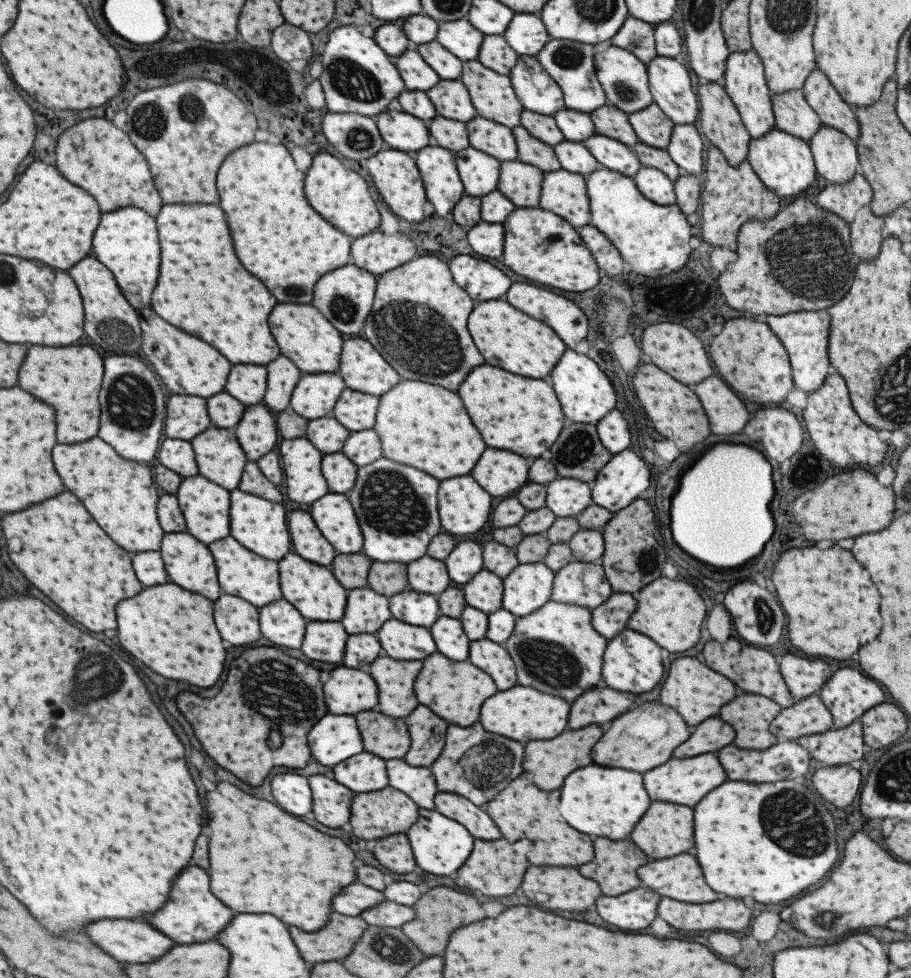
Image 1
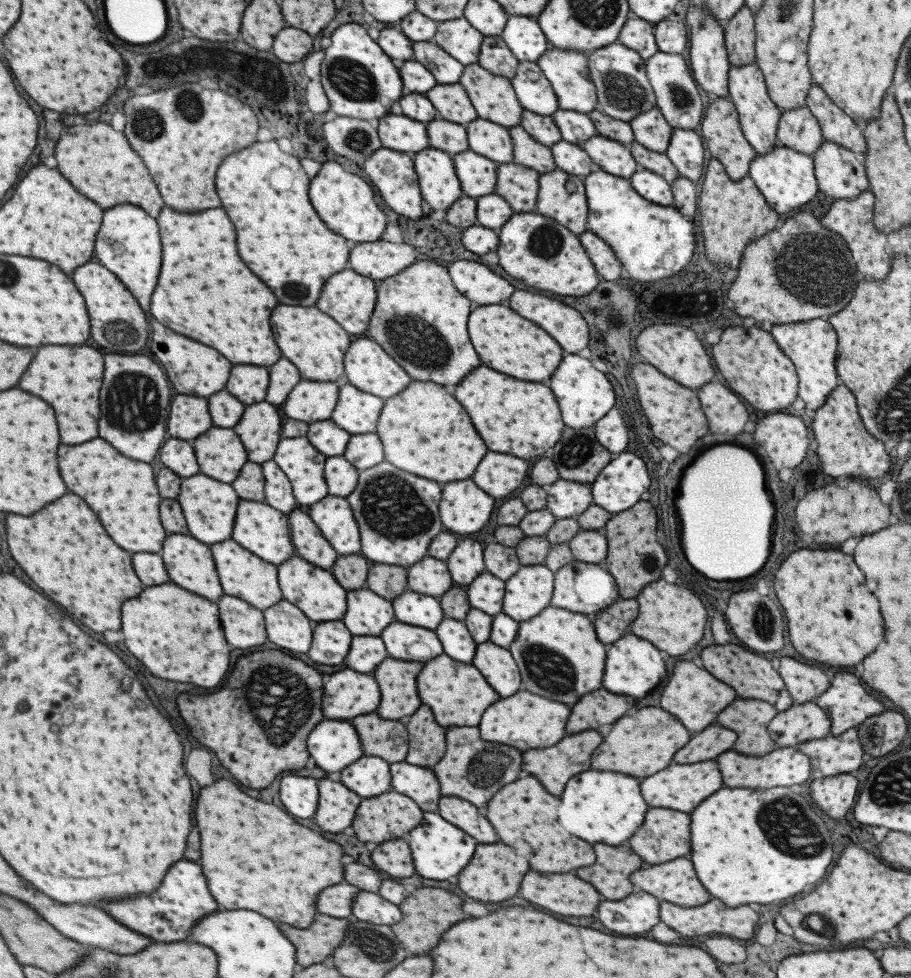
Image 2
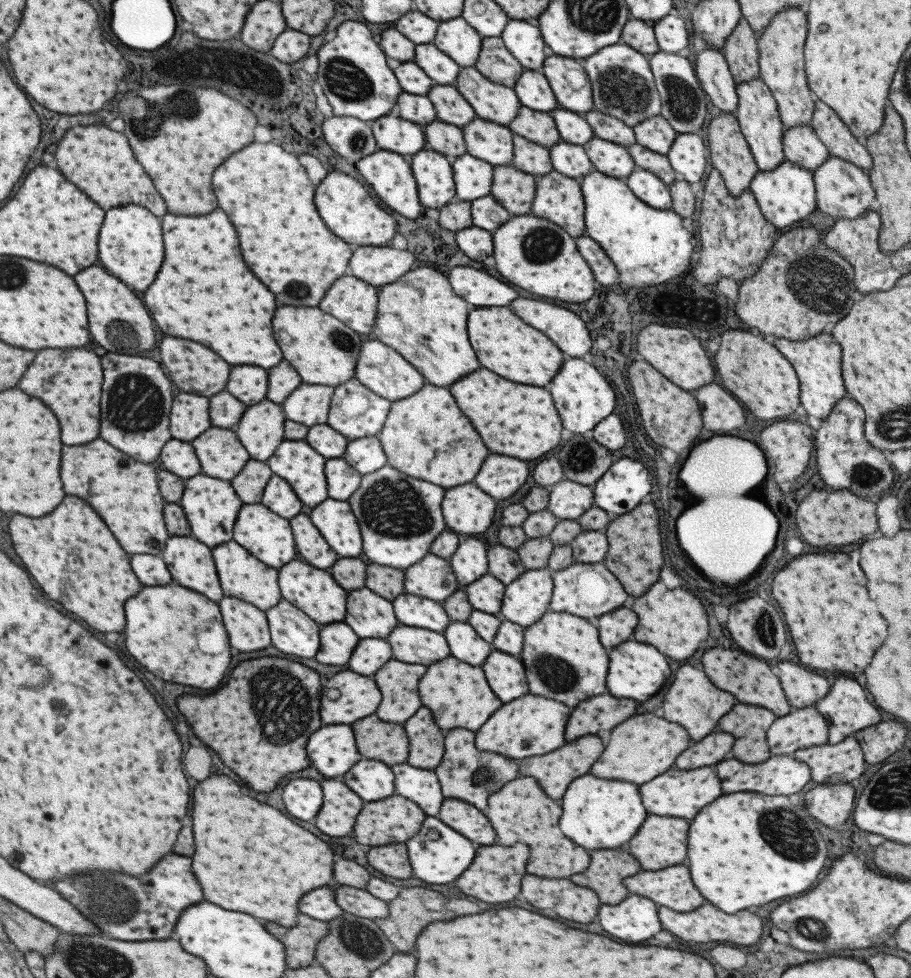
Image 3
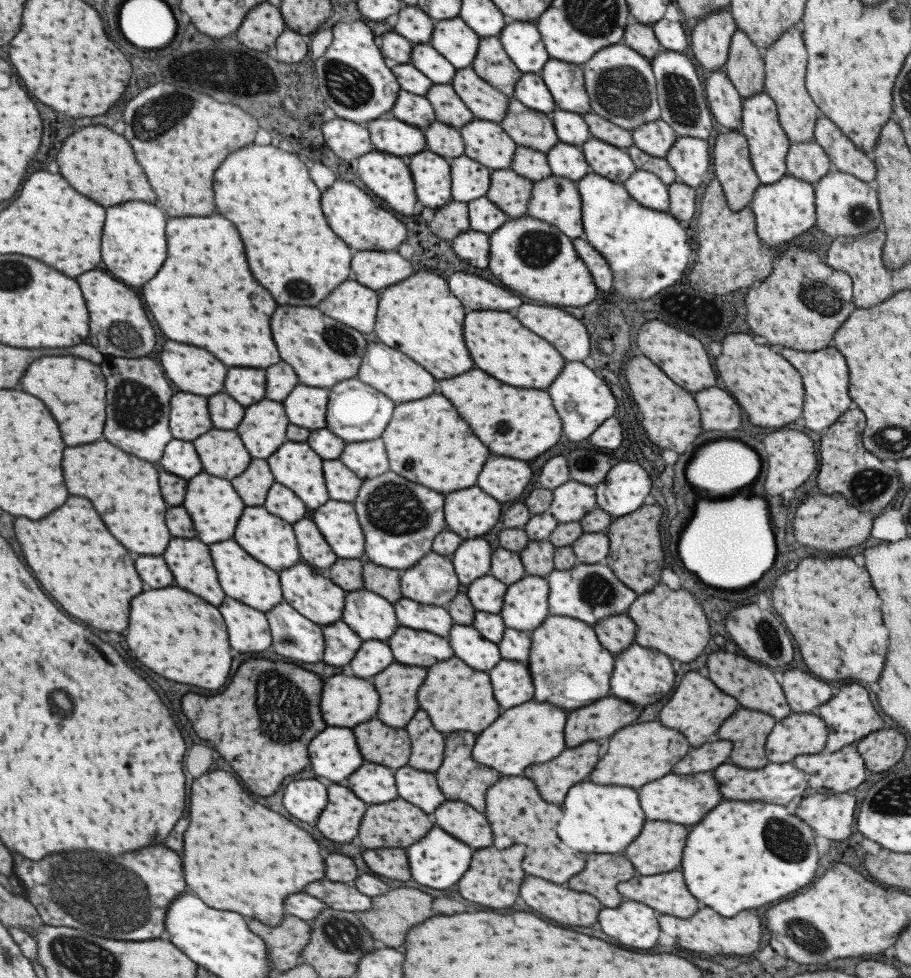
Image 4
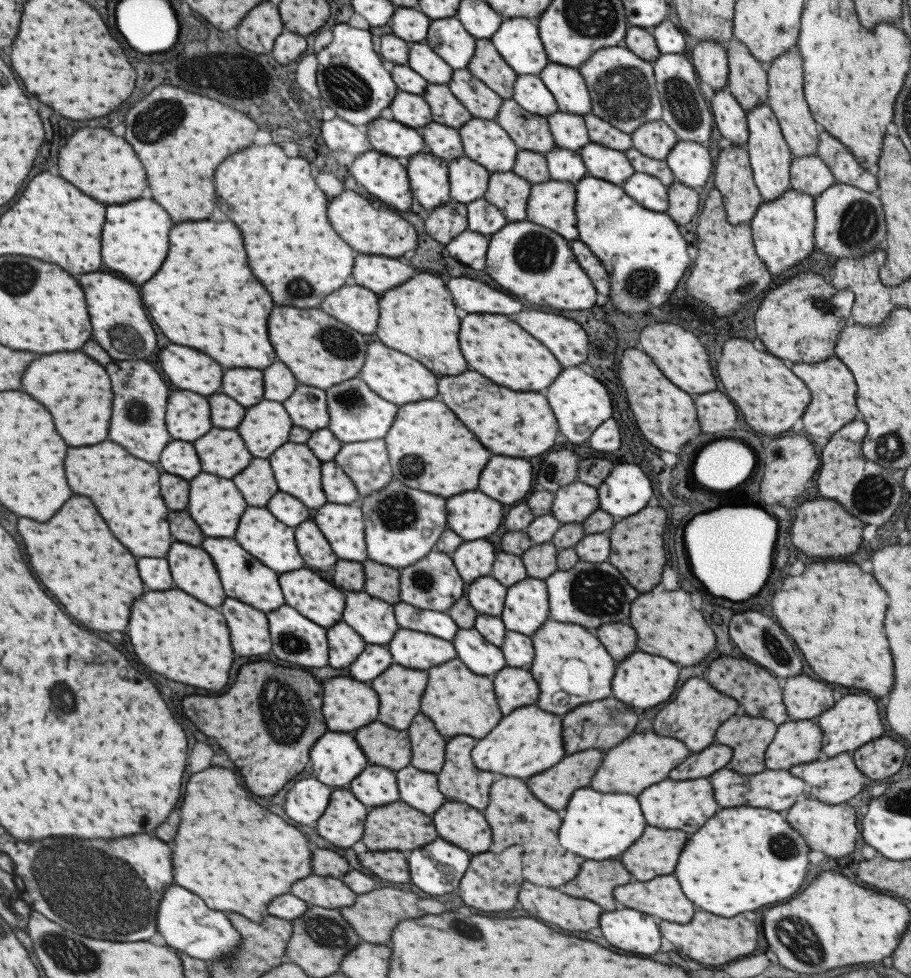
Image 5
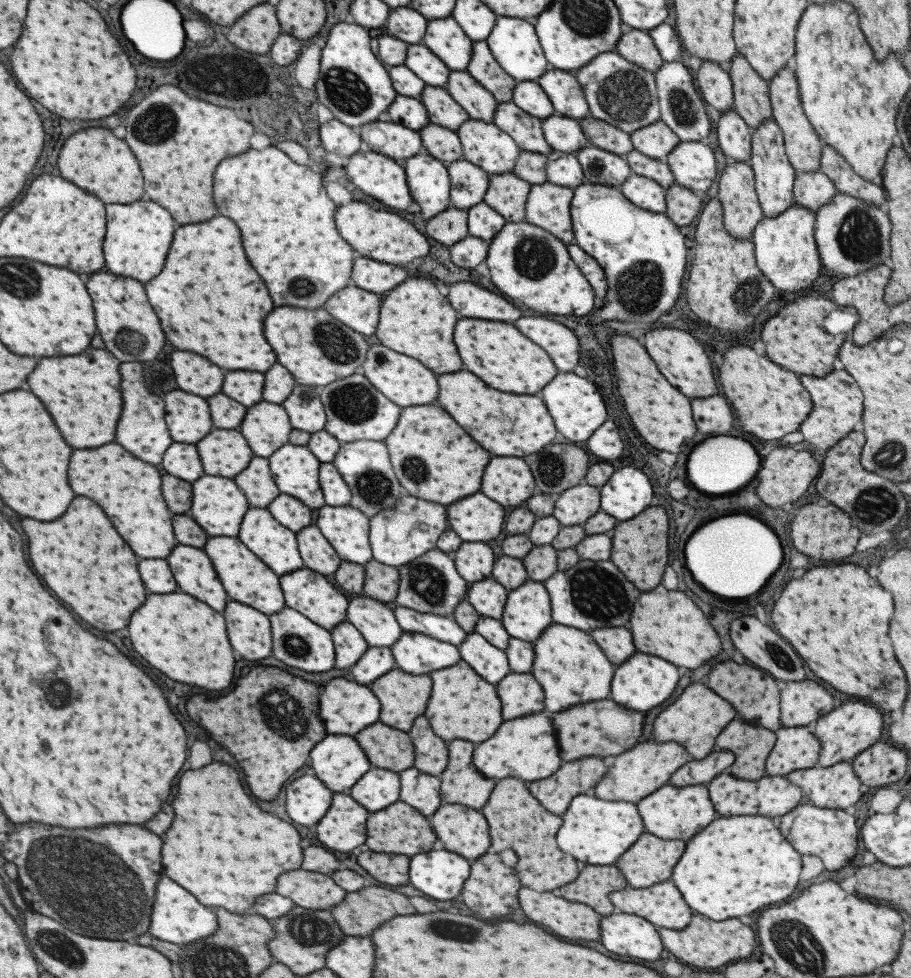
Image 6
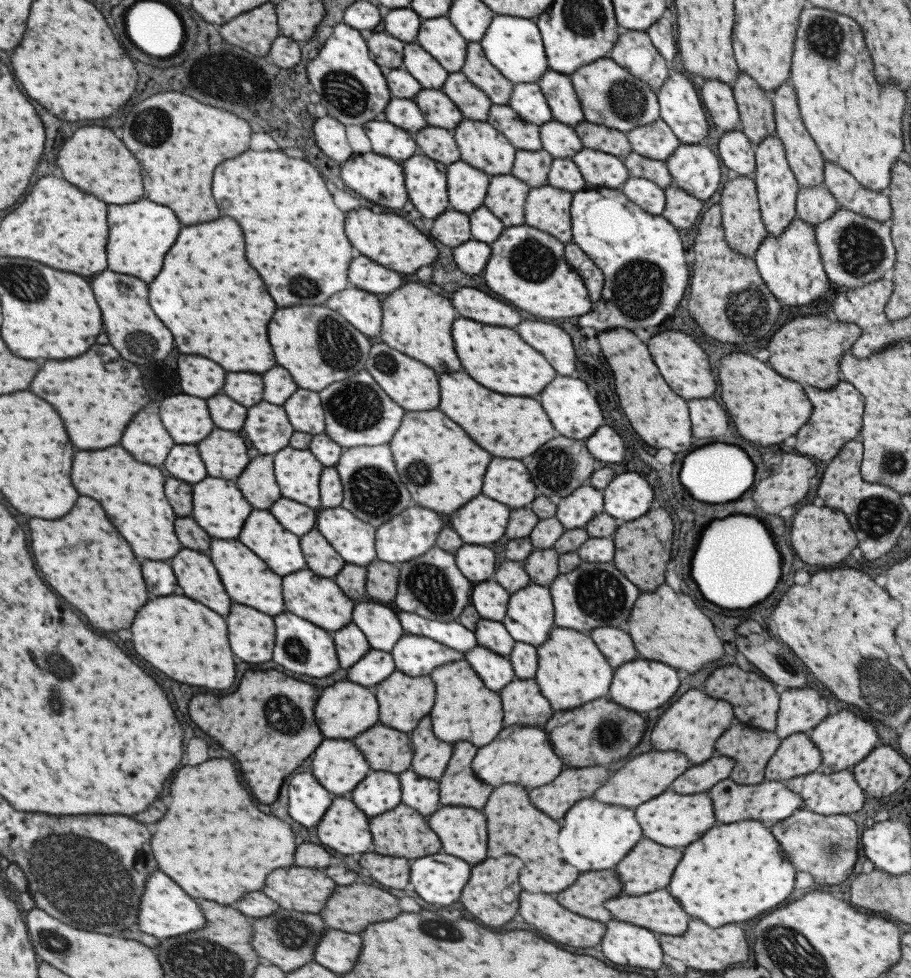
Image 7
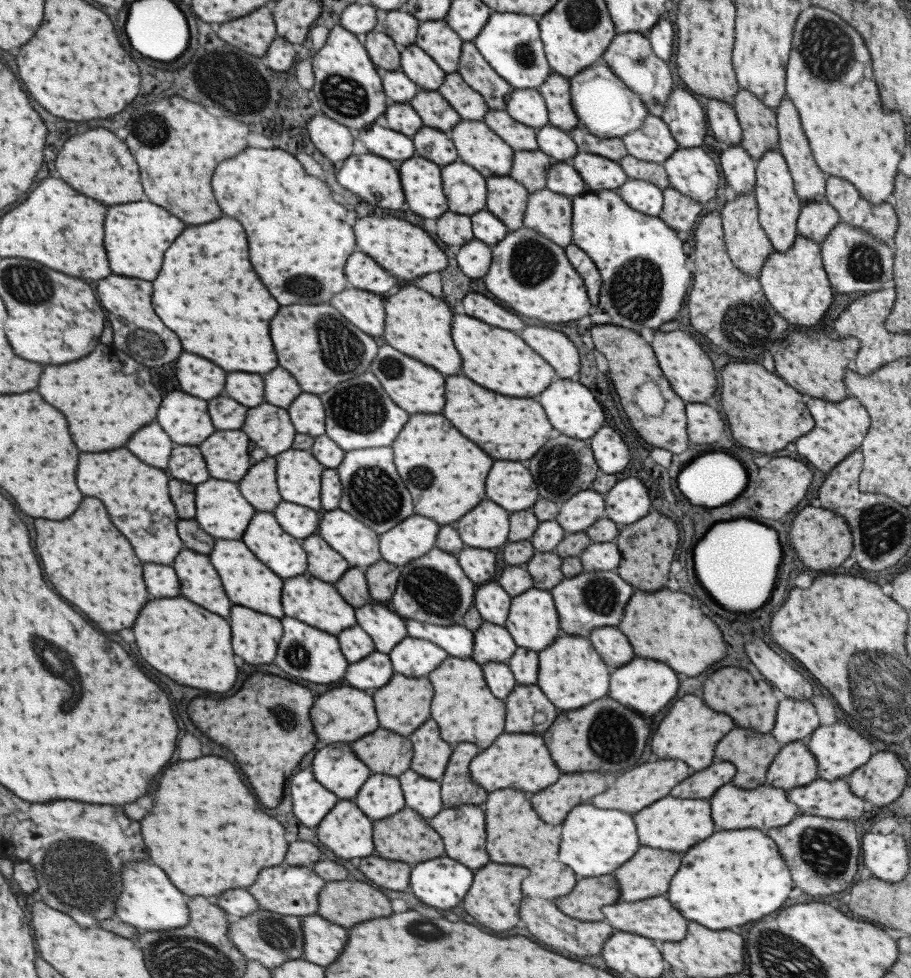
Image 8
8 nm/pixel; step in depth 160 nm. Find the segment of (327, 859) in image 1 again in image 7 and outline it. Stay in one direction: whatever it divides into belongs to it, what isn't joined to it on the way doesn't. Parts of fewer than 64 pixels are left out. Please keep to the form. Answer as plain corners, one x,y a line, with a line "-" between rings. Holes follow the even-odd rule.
215,758
197,766
179,768
171,778
169,798
171,802
167,812
155,822
151,852
157,860
157,868
191,898
229,905
239,900
245,892
261,890
263,880
271,870
291,866
295,850
291,828
275,816
267,816
255,808
249,792
239,784
235,768
229,760

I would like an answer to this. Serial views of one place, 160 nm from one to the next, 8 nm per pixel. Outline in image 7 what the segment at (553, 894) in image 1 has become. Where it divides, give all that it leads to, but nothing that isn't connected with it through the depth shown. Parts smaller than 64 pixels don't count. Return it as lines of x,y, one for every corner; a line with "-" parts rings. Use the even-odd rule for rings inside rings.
521,892
519,894
519,914
521,914
521,918
527,924
531,924
541,934
549,936
555,942
573,946
573,948
591,948
591,946
599,944
599,940
605,934
606,926
604,923
599,921
593,922
589,918
583,918
583,916
577,916
577,914
567,912
549,894
529,894
529,892

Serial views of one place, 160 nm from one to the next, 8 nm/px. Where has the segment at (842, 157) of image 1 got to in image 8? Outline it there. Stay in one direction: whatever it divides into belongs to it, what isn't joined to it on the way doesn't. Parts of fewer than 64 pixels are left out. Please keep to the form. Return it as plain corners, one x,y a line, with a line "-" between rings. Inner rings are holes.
838,222
820,242
821,262
830,287
839,294
849,292
871,292
881,290
892,278
893,247
870,234

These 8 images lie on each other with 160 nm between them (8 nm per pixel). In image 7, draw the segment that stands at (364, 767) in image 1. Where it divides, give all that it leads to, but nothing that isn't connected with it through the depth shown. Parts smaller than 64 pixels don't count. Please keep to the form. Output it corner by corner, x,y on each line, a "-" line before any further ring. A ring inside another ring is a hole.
371,772
355,786
351,792
353,804
365,814
365,816
377,816
383,814
399,804
398,775
389,772

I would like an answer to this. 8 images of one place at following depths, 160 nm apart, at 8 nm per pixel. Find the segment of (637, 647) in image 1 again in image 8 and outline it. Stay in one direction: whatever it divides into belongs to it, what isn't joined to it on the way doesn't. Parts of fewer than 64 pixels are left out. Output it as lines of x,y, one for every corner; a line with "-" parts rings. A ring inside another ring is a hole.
633,658
631,662
613,670
613,674
609,676
609,698
647,716
657,714
663,706
667,706
669,700
677,694
677,688
679,686
677,686
677,678
673,670
669,670
661,662
653,662
645,658

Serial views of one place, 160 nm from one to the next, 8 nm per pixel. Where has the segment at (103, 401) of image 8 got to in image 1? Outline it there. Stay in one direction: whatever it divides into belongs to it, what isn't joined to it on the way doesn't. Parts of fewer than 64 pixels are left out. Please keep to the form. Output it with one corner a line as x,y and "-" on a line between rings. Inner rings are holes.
31,346
27,350
23,366
19,368
17,386
27,390
41,402
47,402
55,410
57,442
71,444
89,440
91,436
97,434
99,426
97,392
101,390
101,372
103,360
89,346
61,346
61,348

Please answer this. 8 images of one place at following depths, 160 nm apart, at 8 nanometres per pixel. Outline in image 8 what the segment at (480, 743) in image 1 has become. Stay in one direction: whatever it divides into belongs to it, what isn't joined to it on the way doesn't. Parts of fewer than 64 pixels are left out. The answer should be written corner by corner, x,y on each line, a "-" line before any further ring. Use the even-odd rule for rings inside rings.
459,742
453,748
445,774
439,784
443,808
459,806
459,804
481,804
487,798
487,792
479,788
469,778
469,772
467,772
467,764
477,752
479,748
467,742

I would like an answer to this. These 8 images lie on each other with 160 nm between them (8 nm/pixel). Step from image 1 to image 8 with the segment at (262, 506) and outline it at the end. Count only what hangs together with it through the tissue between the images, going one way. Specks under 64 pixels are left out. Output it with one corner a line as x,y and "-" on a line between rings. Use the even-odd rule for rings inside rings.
257,512
241,540
255,558
279,578
291,578
305,572
305,552
295,538
279,528
271,514

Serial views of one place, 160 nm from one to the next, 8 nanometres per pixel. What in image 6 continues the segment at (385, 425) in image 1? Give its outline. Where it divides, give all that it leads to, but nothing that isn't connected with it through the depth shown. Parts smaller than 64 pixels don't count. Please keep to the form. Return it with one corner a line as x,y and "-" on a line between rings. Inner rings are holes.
439,406
403,408
395,430
385,438
393,472
409,496
437,504
451,504
479,490
489,454
477,446
-
425,468
425,478
423,478

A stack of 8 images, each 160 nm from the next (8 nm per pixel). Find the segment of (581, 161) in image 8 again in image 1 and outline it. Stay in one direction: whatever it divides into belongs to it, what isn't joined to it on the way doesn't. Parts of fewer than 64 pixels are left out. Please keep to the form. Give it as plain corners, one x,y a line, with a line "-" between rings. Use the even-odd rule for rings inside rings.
595,133
581,143
591,157
613,172
632,177
643,166
630,147
614,138

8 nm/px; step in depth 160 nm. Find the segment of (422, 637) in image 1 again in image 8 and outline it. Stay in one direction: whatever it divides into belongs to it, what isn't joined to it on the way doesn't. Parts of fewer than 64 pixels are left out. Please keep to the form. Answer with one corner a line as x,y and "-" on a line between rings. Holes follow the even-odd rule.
407,637
402,638
395,650
391,650
387,656
391,658
393,672
407,678
425,676
447,658
447,654
435,644

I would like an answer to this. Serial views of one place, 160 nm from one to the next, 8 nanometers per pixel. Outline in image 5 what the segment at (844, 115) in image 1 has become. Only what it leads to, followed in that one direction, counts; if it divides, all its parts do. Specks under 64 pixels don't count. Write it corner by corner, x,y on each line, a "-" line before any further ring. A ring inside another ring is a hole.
819,130
816,155
829,169
835,183
850,184
859,190
876,193
878,184
874,170
861,168
846,146
827,131

